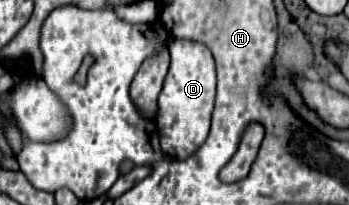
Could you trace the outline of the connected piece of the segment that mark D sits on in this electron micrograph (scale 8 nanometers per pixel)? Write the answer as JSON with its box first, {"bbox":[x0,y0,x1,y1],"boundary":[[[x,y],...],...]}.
{"bbox":[158,39,216,159],"boundary":[[[170,39],[168,51],[172,55],[170,71],[160,93],[160,111],[158,111],[158,133],[160,147],[166,157],[184,159],[190,157],[208,137],[210,117],[216,97],[216,67],[210,49],[198,41]]]}

